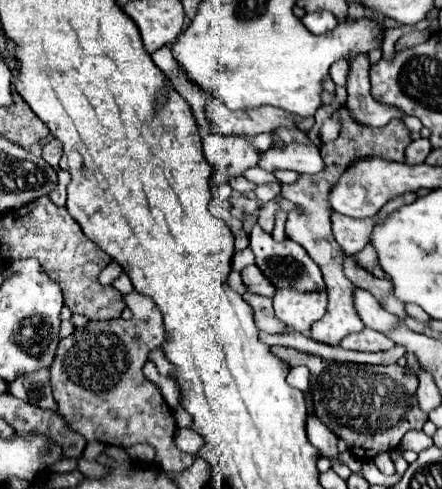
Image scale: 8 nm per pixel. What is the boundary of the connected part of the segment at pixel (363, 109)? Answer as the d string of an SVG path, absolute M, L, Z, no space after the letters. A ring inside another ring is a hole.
M360 55L350 63L350 75L348 75L348 101L346 107L350 111L350 117L360 125L372 125L372 127L384 127L390 119L398 117L398 109L386 107L372 99L370 95L370 79L368 79L370 63L368 57Z

